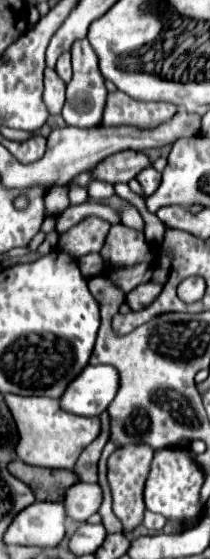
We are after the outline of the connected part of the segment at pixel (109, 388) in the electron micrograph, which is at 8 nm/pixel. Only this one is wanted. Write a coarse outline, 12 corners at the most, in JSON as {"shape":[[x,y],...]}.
{"shape":[[88,365],[66,389],[62,409],[94,417],[118,393],[118,371]]}

